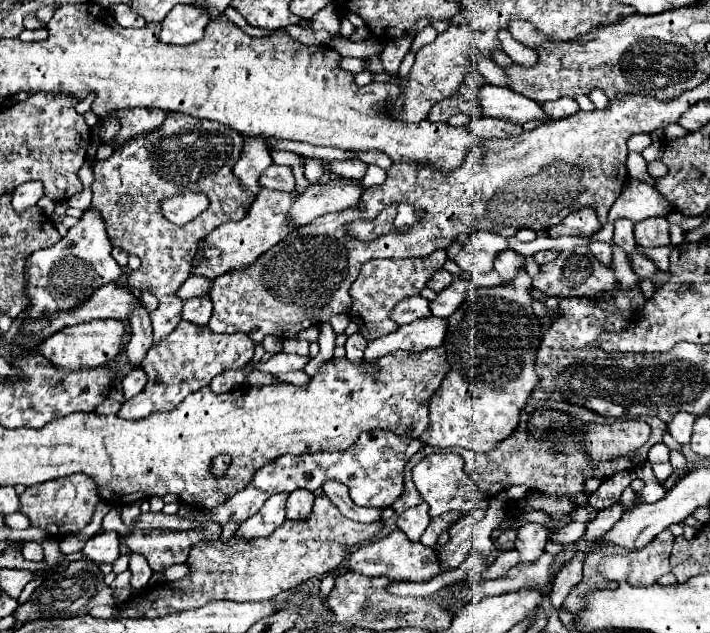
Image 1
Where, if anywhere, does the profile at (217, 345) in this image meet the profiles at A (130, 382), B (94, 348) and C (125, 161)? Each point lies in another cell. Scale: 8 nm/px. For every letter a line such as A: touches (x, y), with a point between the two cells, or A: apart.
A: touches (145, 386)
B: apart
C: touches (168, 333)

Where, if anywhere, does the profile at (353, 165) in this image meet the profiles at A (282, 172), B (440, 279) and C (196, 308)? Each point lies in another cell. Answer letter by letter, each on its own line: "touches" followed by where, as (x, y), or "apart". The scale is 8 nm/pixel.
A: apart
B: apart
C: apart

